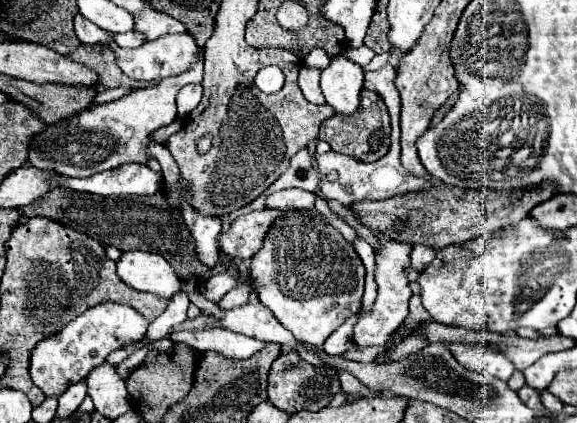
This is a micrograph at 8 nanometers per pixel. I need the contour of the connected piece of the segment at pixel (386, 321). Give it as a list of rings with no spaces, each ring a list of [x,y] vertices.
[[[396,221],[388,231],[380,231],[380,233],[374,233],[378,245],[382,245],[378,251],[376,251],[376,287],[378,287],[378,297],[372,305],[372,309],[368,313],[362,313],[360,319],[356,321],[354,325],[354,335],[352,335],[352,341],[358,345],[358,347],[374,347],[374,345],[384,345],[390,335],[398,329],[398,325],[406,319],[408,315],[408,301],[410,301],[410,283],[406,281],[408,275],[406,275],[406,269],[410,267],[410,253],[412,253],[412,245],[406,243],[406,241],[398,241],[394,239],[396,233],[404,231],[406,229],[406,221]]]

